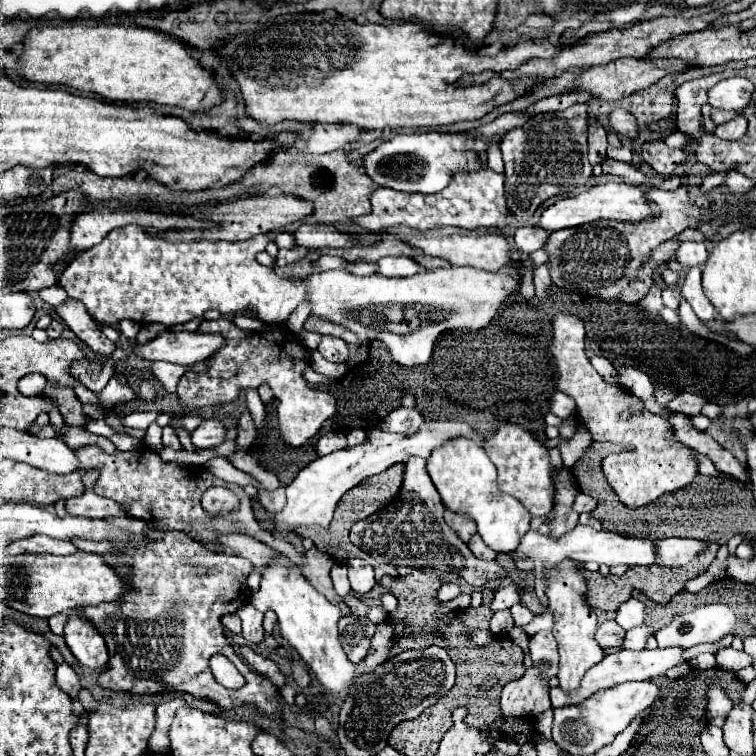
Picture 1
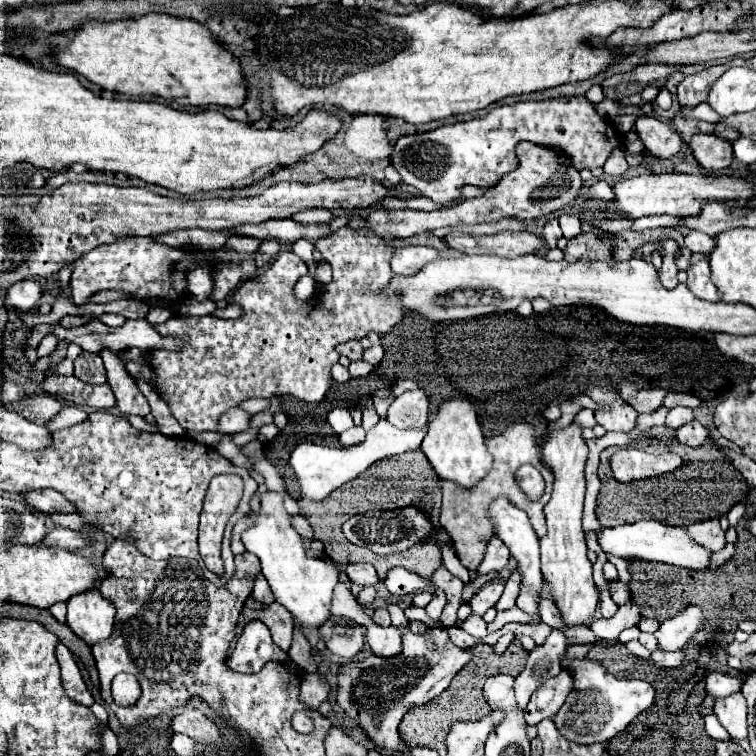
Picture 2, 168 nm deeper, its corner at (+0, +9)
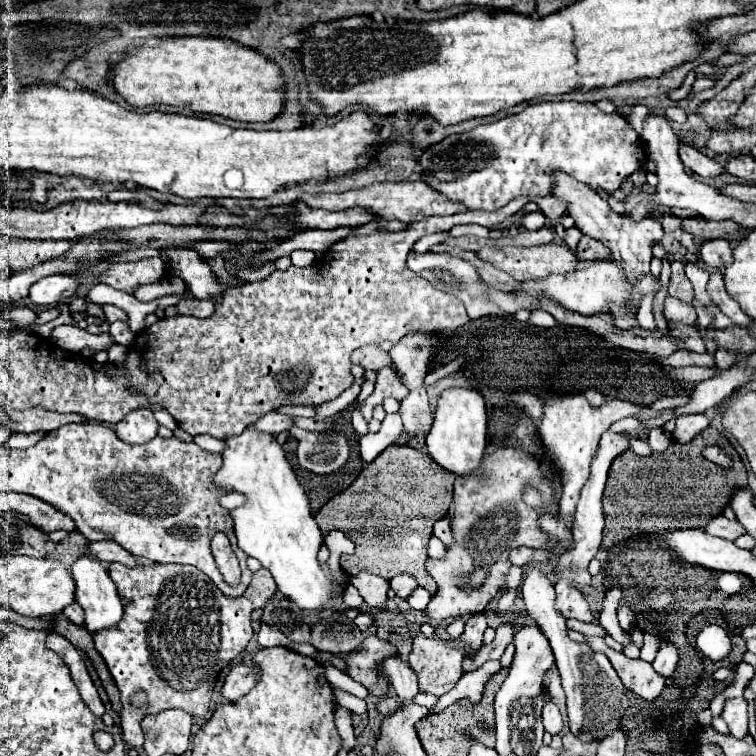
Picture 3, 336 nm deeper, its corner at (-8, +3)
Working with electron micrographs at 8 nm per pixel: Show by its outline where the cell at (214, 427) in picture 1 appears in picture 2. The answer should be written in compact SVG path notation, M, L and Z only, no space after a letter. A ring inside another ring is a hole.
M231 408L219 416L217 424L223 434L235 434L235 432L245 432L249 428L249 418L251 414L243 412L241 408Z

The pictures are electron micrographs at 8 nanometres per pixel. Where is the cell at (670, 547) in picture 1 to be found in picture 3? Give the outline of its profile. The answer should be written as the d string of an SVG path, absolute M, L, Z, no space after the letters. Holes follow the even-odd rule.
M715 516L707 526L705 526L705 532L711 534L711 536L719 536L719 538L725 538L725 540L735 540L739 538L741 534L745 534L743 526L735 520L727 520L725 516Z

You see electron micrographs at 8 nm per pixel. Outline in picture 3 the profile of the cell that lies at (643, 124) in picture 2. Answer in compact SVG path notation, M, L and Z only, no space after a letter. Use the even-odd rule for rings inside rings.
M681 144L679 146L679 156L681 156L681 162L685 164L685 168L689 168L691 172L695 172L703 178L713 178L713 176L719 176L719 174L725 172L725 168L717 160L705 156L703 152L699 152L693 146Z

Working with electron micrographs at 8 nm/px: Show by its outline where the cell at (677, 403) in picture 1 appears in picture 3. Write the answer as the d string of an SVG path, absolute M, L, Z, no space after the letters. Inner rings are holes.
M575 394L575 396L557 396L557 398L543 398L543 418L539 424L539 434L543 444L547 446L555 466L559 468L561 476L563 476L563 496L561 496L561 520L571 524L573 522L573 514L575 514L575 506L579 500L579 490L583 488L583 482L587 482L589 478L589 466L591 466L591 452L595 452L595 446L601 438L601 434L605 430L609 430L609 426L621 418L627 416L637 416L641 412L641 406L629 404L629 402L621 402L621 400L611 400L605 402L603 406L595 408L587 402L587 398L583 394Z

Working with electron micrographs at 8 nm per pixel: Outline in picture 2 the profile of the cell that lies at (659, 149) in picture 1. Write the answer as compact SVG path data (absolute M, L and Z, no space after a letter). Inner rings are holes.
M695 134L691 138L689 146L691 146L691 152L693 152L695 160L699 162L699 166L703 166L705 170L711 170L711 172L727 168L733 160L731 142L711 136L711 134Z

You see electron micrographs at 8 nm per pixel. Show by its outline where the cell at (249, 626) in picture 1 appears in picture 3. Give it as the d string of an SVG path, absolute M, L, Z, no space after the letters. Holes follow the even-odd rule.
M241 662L239 666L231 668L231 672L225 678L221 696L227 702L237 702L241 696L245 696L257 682L259 672L249 664L249 662Z

